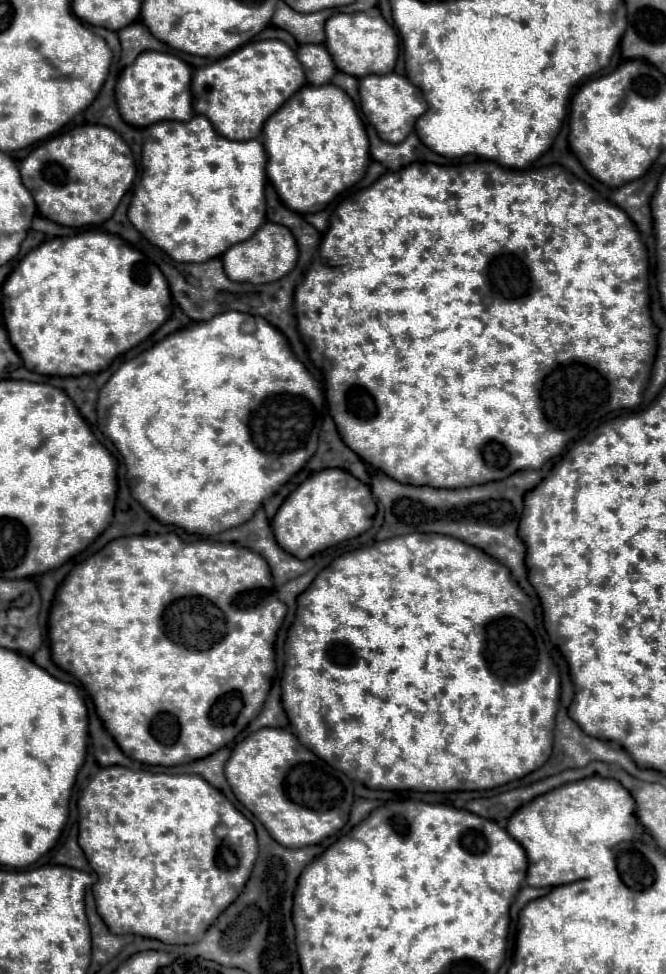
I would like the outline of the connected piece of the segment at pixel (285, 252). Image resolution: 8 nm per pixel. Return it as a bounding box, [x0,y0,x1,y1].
[224,223,298,283]

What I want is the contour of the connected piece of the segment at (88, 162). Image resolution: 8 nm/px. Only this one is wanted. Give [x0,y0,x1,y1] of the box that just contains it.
[20,125,136,227]

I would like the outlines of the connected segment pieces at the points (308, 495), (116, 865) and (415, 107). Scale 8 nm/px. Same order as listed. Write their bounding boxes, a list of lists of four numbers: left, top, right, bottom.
[[272,469,376,559],[78,765,258,945],[360,73,426,143]]

